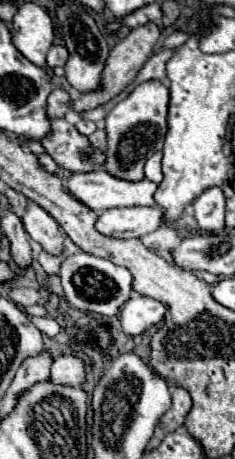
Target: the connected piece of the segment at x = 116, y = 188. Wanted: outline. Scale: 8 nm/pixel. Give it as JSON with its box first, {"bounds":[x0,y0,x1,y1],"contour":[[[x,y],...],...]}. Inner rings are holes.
{"bounds":[66,170,156,214],"contour":[[[104,170],[74,172],[66,178],[66,190],[72,198],[86,204],[96,214],[120,206],[154,206],[154,188],[156,184],[150,180],[134,184],[118,180]]]}

